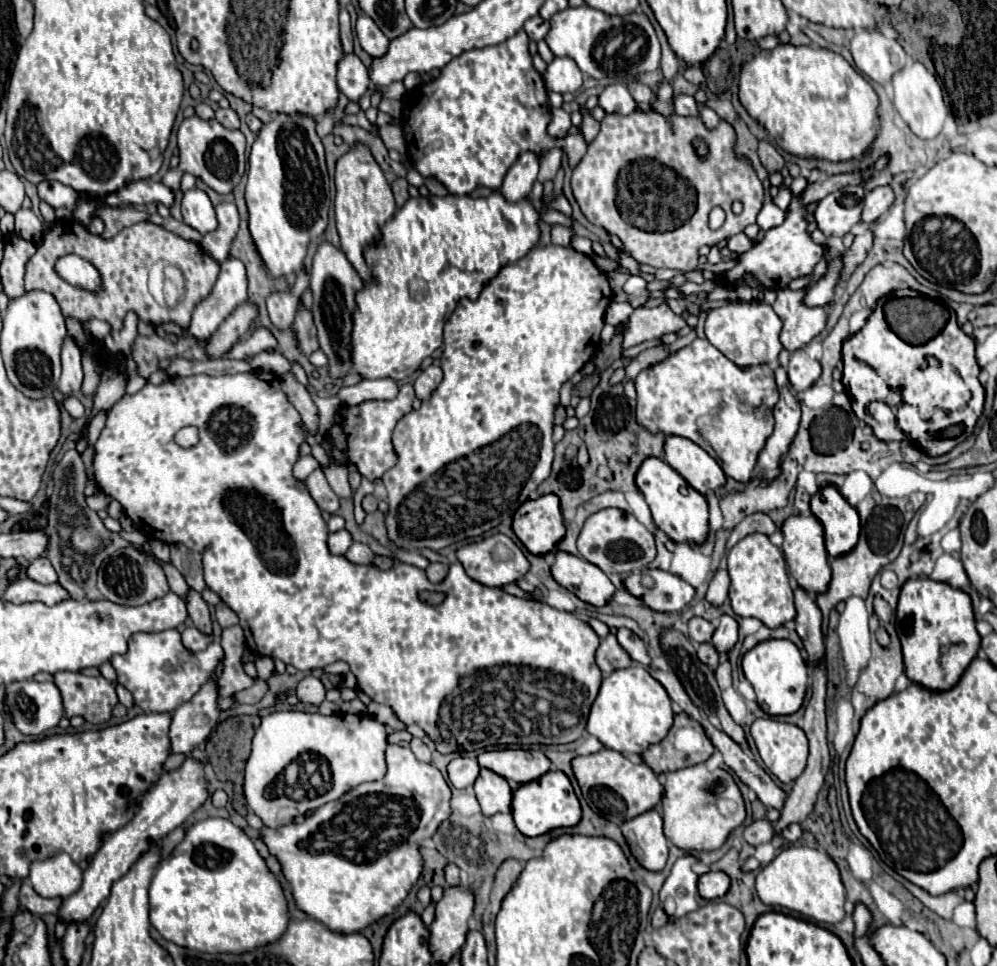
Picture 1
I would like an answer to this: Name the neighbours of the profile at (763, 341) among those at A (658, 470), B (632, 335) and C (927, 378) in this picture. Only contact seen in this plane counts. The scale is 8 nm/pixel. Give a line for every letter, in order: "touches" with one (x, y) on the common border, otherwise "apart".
A: apart
B: apart
C: apart

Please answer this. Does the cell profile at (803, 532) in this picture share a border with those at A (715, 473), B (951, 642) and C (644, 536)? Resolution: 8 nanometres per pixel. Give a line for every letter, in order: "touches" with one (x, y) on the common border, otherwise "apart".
A: apart
B: apart
C: apart

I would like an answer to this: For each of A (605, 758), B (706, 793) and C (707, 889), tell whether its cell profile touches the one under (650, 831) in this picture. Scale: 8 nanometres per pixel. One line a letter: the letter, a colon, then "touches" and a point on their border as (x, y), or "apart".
A: touches (639, 815)
B: touches (663, 827)
C: apart

